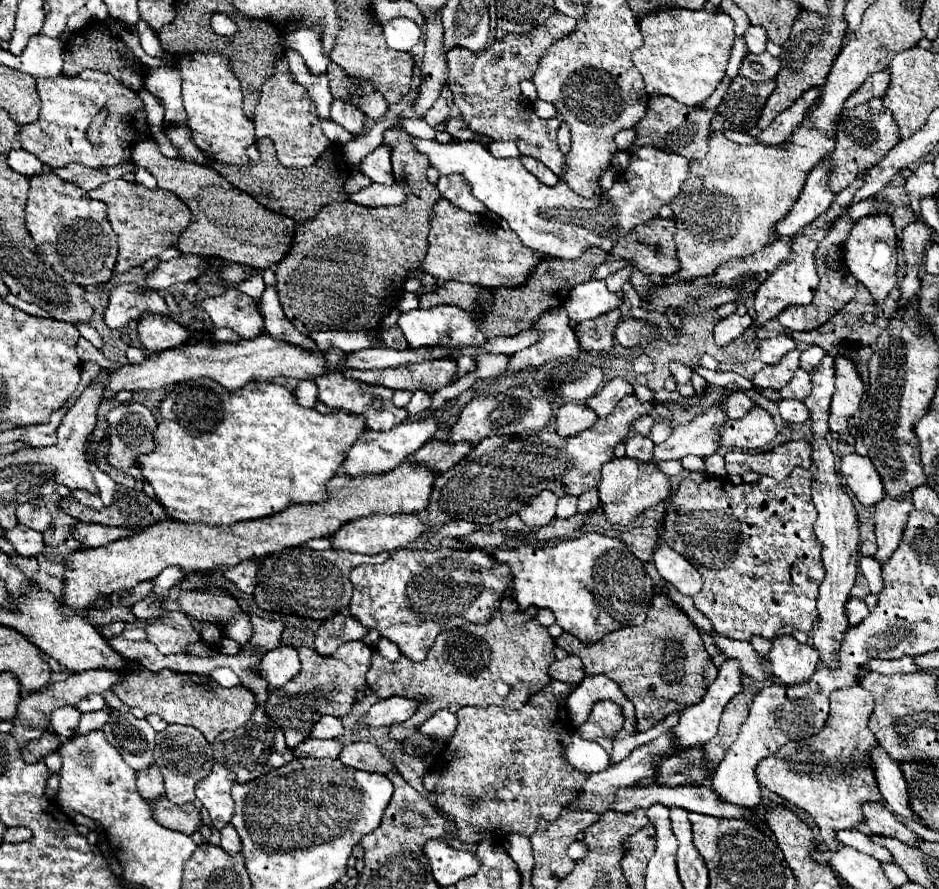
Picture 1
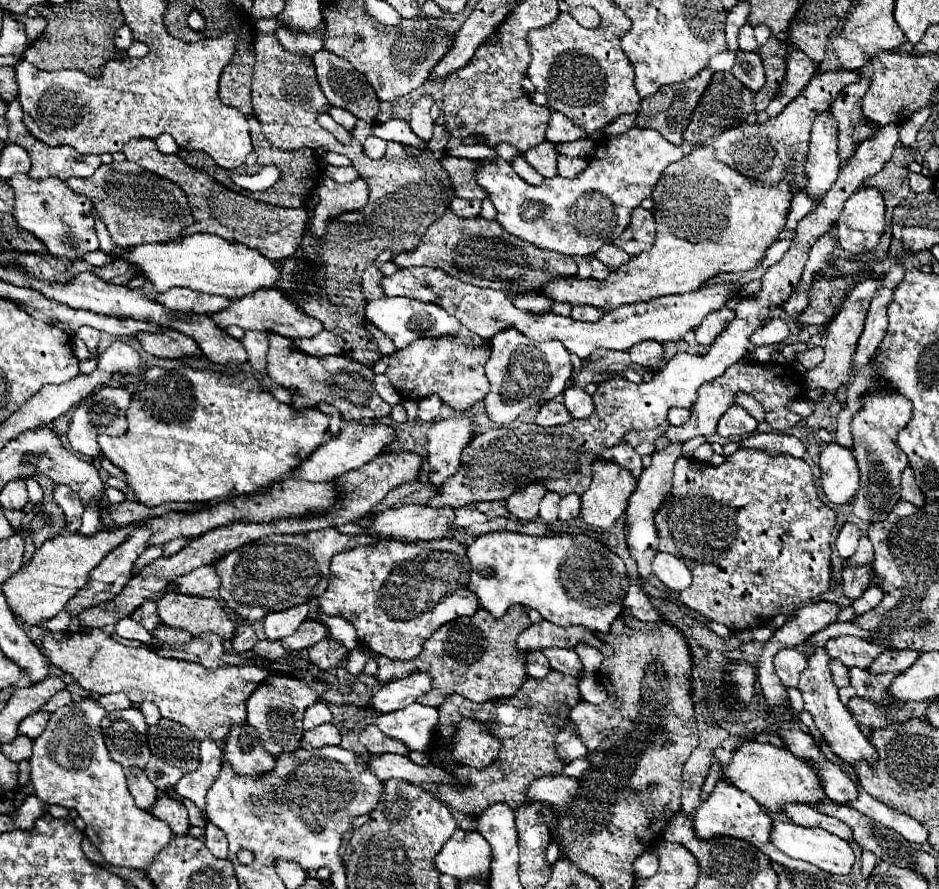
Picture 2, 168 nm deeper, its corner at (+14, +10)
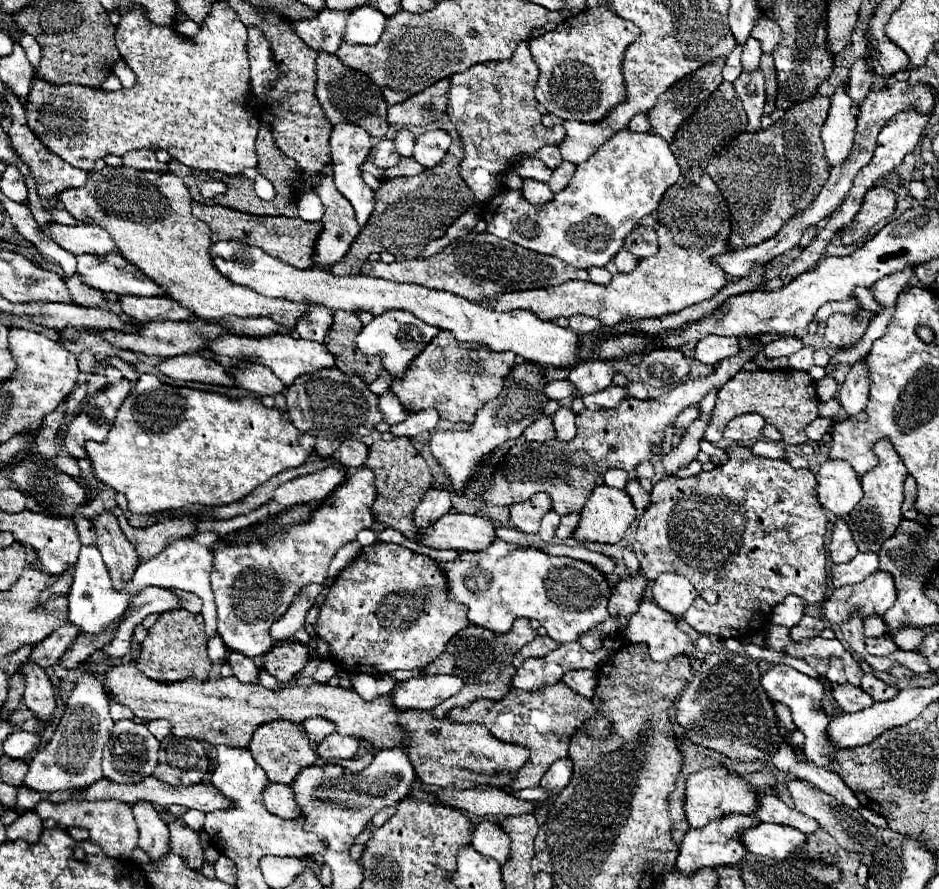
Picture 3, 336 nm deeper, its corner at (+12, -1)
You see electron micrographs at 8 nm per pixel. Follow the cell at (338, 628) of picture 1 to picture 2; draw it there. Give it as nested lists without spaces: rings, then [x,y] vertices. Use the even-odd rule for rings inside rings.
[[[306,619],[294,635],[282,639],[282,647],[288,649],[288,651],[302,651],[302,649],[308,649],[308,647],[316,645],[324,637],[326,637],[326,627],[318,621]]]

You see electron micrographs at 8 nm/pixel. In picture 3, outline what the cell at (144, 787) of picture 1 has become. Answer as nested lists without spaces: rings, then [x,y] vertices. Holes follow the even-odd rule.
[[[136,802],[132,804],[132,812],[140,830],[140,848],[148,852],[152,860],[168,854],[168,826],[160,820],[154,804]]]

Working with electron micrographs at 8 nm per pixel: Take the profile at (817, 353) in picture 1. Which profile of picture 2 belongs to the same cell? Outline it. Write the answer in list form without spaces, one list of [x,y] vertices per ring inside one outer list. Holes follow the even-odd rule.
[[[814,347],[814,349],[808,349],[806,353],[798,355],[798,363],[804,365],[806,369],[812,369],[812,367],[816,367],[822,361],[822,357],[824,357],[822,347]]]

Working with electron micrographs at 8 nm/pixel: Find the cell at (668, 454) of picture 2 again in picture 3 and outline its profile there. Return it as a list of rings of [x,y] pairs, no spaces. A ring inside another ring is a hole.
[[[704,414],[698,420],[694,420],[688,426],[686,434],[680,438],[678,446],[674,446],[668,454],[662,456],[662,466],[664,466],[666,474],[672,474],[672,472],[676,472],[680,468],[686,468],[696,458],[696,454],[700,452],[698,442],[700,442],[700,438],[704,434],[704,428],[706,428],[708,420],[710,420],[710,414]]]

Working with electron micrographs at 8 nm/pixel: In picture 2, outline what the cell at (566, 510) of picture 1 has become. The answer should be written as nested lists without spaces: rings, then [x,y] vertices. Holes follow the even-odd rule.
[[[548,491],[540,501],[540,519],[546,525],[554,525],[558,521],[558,503],[560,503],[560,497],[552,491]]]

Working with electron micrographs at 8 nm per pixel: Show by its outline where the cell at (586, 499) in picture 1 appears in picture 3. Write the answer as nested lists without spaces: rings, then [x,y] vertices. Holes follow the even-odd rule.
[[[566,514],[562,516],[560,520],[560,526],[556,530],[556,536],[558,538],[570,538],[578,526],[578,520],[580,520],[580,514]]]

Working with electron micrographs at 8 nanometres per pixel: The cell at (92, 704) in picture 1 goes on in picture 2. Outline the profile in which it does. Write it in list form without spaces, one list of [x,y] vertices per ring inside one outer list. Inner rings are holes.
[[[62,689],[62,691],[58,691],[58,693],[54,693],[42,707],[40,707],[40,711],[46,711],[46,713],[54,713],[54,709],[60,709],[60,707],[64,707],[64,705],[68,705],[72,701],[72,695],[66,691],[66,689]]]

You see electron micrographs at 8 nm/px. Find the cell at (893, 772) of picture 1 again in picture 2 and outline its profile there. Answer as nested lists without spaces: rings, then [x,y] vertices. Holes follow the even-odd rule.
[[[814,649],[814,653],[808,657],[808,669],[802,671],[800,685],[798,685],[798,689],[804,697],[804,711],[808,711],[812,715],[816,727],[828,739],[828,743],[836,755],[840,755],[848,763],[866,759],[870,765],[874,765],[878,759],[876,749],[870,745],[870,741],[866,741],[866,735],[856,725],[850,711],[842,705],[842,701],[838,697],[838,687],[832,683],[832,673],[830,673],[828,665],[830,665],[830,655],[826,653],[826,649]]]

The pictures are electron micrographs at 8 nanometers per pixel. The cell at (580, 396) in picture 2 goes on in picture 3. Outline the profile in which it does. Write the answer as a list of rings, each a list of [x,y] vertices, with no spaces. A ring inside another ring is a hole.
[[[558,408],[552,416],[552,422],[556,426],[558,440],[572,440],[576,436],[576,414],[572,408]]]

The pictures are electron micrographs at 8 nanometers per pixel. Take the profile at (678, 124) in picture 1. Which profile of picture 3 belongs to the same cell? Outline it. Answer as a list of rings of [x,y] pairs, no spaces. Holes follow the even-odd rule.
[[[716,60],[716,64],[708,64],[708,66],[700,68],[700,70],[696,70],[694,74],[684,76],[680,82],[676,82],[664,94],[660,94],[656,106],[648,112],[648,120],[652,124],[652,132],[662,136],[666,142],[672,142],[674,134],[682,126],[682,122],[698,108],[698,104],[704,98],[708,98],[722,84],[722,68],[724,68],[724,60]]]

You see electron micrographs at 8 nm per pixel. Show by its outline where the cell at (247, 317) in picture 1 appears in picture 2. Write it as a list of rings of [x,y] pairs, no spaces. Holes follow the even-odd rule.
[[[174,287],[156,297],[156,301],[168,309],[174,311],[184,311],[184,313],[198,313],[198,315],[208,315],[222,311],[224,307],[230,305],[228,297],[218,297],[218,295],[208,295],[184,287]]]

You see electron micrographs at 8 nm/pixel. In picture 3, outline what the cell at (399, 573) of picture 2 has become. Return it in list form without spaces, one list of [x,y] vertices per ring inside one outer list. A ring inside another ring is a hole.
[[[378,540],[372,546],[362,548],[356,560],[352,560],[330,586],[324,604],[320,606],[318,620],[314,624],[316,634],[322,636],[332,650],[332,660],[348,674],[380,674],[392,670],[420,670],[438,658],[448,640],[470,626],[468,608],[448,598],[448,576],[440,570],[440,564],[426,554],[416,554],[404,546]]]

